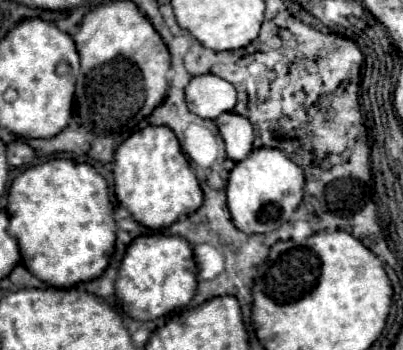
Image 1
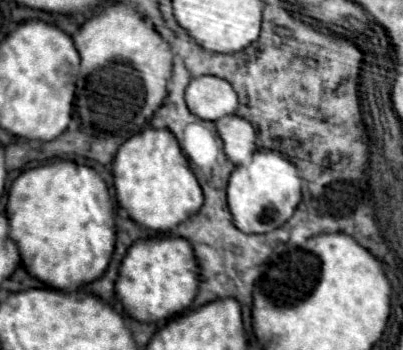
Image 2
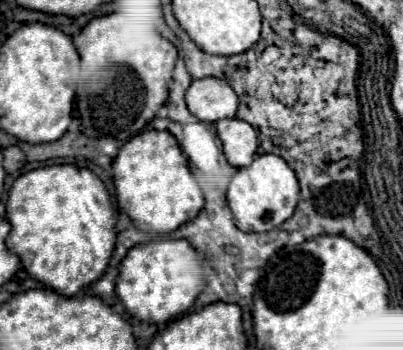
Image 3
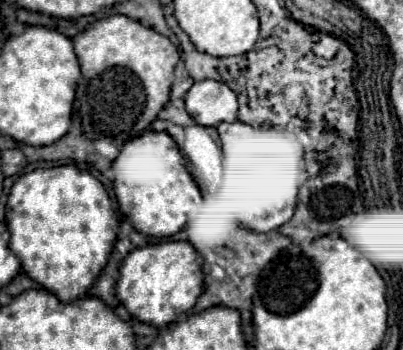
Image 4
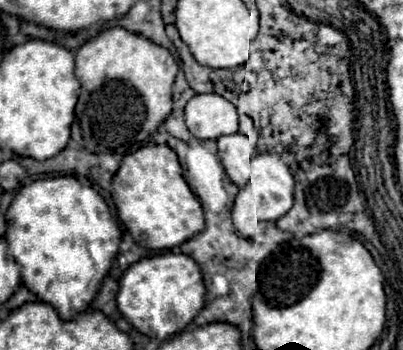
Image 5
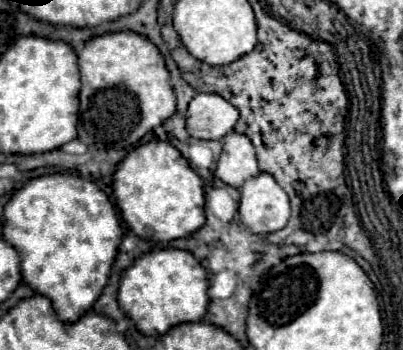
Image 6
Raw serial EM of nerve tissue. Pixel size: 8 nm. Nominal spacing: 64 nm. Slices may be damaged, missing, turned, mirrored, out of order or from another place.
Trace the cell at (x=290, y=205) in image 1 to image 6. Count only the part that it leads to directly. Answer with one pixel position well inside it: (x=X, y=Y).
(x=265, y=208)

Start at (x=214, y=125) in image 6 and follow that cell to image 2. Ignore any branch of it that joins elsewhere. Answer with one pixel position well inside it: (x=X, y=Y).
(x=212, y=98)

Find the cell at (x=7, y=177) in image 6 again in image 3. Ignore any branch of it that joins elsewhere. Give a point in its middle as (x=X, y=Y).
(x=13, y=159)

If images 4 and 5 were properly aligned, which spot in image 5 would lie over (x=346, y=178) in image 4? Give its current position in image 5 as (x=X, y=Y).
(x=346, y=168)

